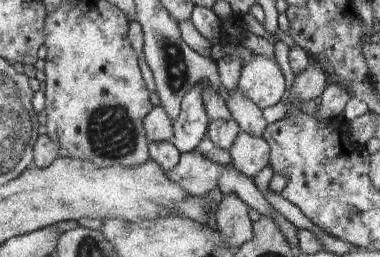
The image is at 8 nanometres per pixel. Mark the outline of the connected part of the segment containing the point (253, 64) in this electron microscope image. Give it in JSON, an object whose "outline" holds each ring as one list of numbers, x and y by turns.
{"outline":[[253,56,240,70,236,88,261,110,285,100,287,83,276,58]]}

